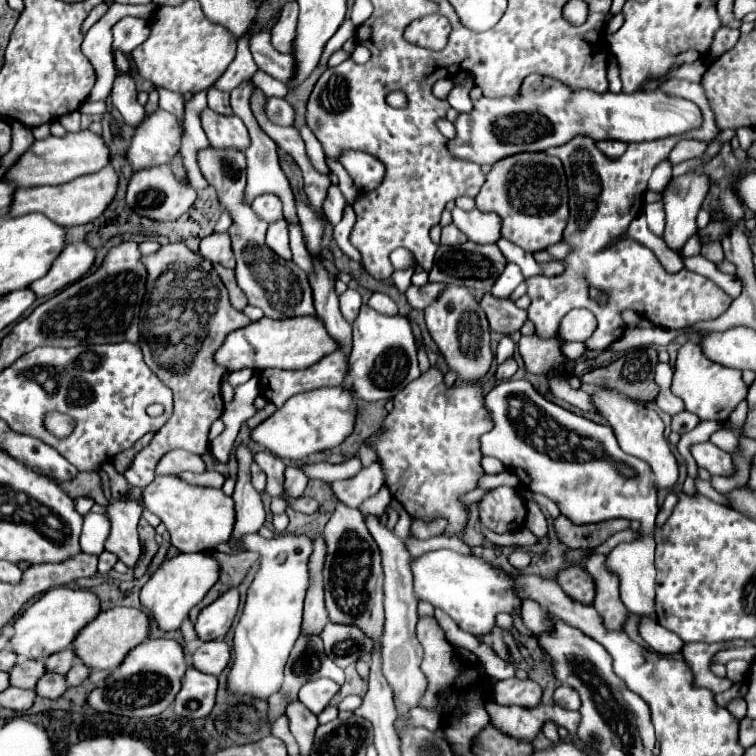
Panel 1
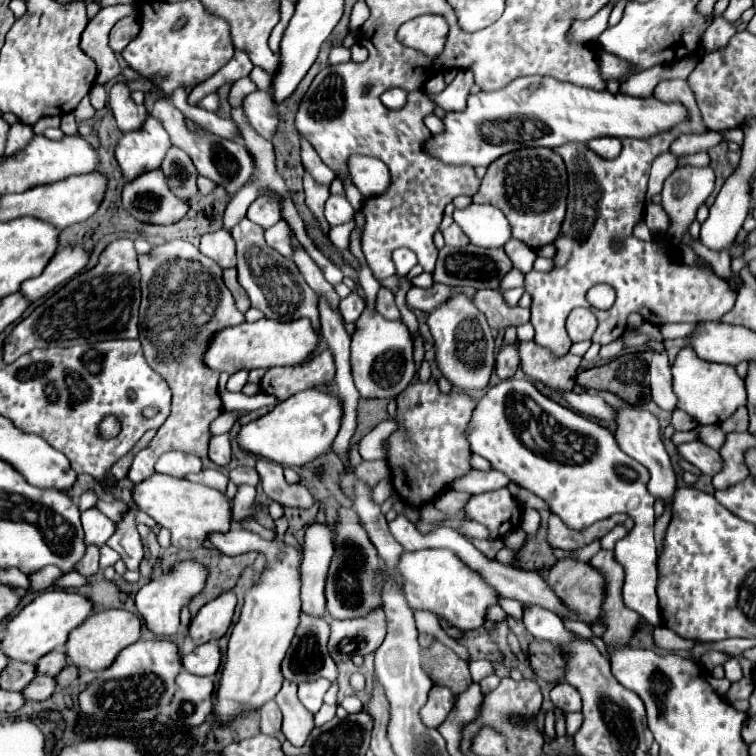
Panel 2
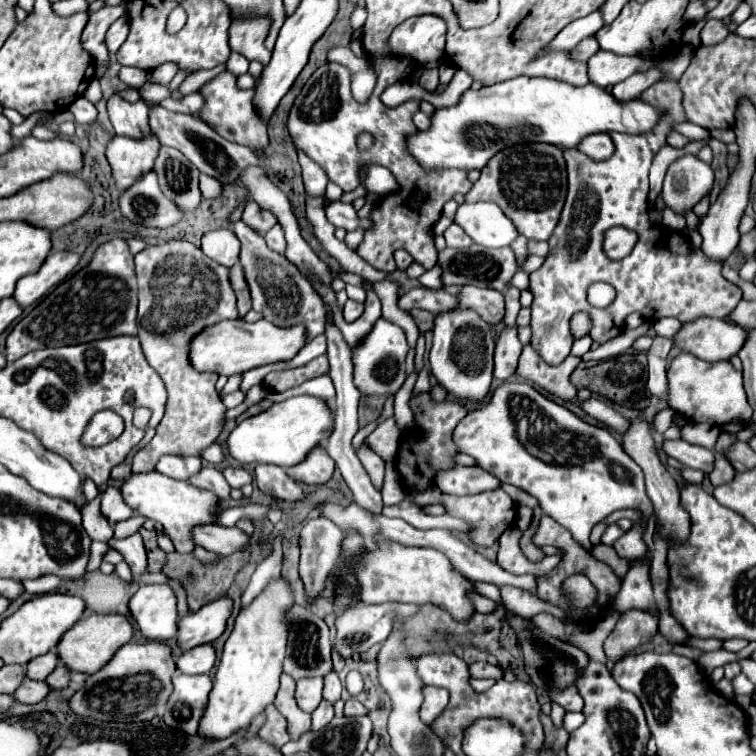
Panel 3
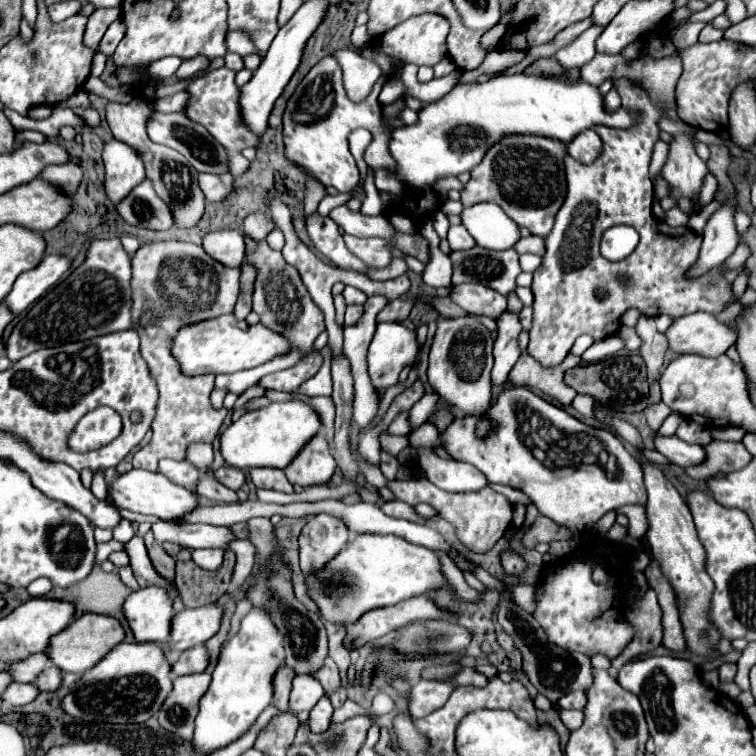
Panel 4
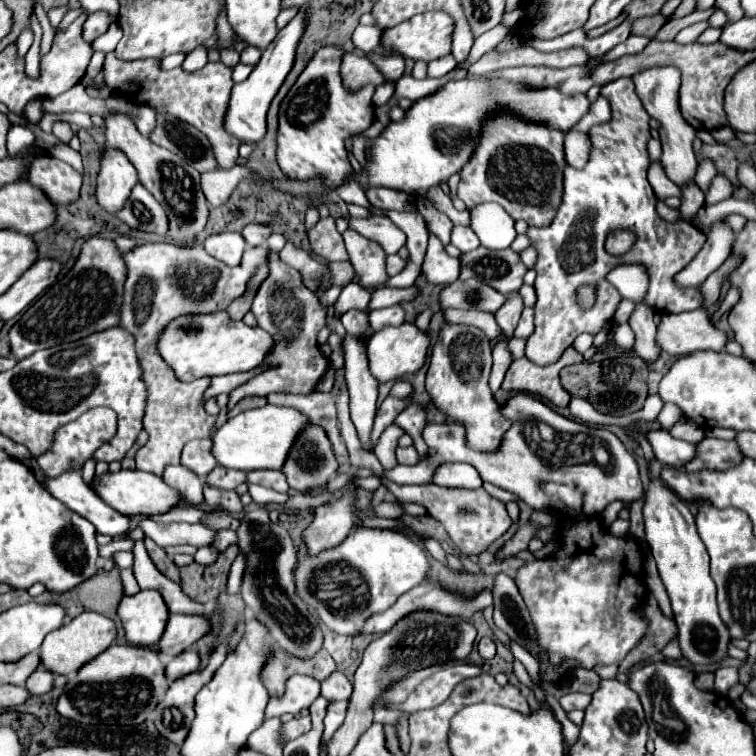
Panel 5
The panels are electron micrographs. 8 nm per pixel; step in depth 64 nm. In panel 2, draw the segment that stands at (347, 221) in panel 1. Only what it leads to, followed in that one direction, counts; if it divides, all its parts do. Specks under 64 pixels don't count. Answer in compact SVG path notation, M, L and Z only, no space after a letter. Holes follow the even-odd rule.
M355 220L330 229L329 238L339 250L349 249L350 233L354 227Z

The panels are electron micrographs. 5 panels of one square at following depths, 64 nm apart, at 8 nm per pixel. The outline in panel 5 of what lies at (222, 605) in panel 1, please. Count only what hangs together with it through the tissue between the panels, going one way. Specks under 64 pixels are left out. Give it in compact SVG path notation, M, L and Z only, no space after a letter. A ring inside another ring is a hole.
M170 614L166 630L158 642L162 654L176 656L184 652L190 644L202 638L208 632L210 624L204 616L188 616L188 614Z

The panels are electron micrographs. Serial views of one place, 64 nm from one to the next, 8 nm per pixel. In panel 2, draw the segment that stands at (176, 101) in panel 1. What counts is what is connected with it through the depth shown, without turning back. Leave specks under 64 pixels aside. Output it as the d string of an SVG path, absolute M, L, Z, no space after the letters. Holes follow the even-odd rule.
M162 96L162 98L156 100L154 110L150 112L150 116L156 118L156 120L160 120L162 128L170 136L172 146L184 150L192 158L192 162L196 164L196 168L198 168L198 172L202 176L206 176L206 178L210 178L210 180L226 186L226 190L230 194L236 194L248 182L248 178L252 176L254 160L252 160L250 152L246 150L246 146L242 142L238 142L238 140L224 140L220 136L210 134L208 130L204 130L200 126L196 130L190 130L188 124L186 124L186 116L168 100L168 96Z

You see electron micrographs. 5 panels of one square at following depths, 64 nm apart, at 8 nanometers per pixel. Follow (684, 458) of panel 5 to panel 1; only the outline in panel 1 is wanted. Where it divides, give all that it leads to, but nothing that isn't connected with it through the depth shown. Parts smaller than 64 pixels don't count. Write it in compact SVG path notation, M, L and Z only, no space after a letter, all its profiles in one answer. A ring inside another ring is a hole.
M710 442L690 446L690 454L694 456L696 464L698 464L700 468L706 468L710 474L730 476L730 474L734 472L730 454L724 452L724 450L720 450L720 448L716 448L716 446L710 444Z

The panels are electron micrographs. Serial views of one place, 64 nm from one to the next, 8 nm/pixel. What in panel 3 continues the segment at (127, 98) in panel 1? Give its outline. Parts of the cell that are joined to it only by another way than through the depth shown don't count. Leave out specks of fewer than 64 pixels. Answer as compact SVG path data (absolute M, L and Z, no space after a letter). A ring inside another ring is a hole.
M114 94L108 100L106 108L108 108L110 122L114 126L114 132L118 136L126 136L132 140L140 140L140 138L148 136L146 120L148 120L148 114L152 110L150 104L146 104L144 100L130 104L130 102L126 102Z

